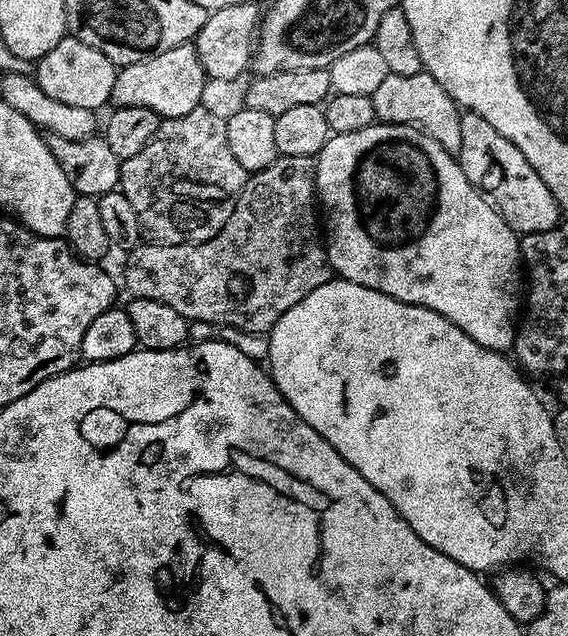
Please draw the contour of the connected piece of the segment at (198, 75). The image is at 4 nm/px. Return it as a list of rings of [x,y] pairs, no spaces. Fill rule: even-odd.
[[[194,45],[169,48],[169,52],[161,52],[149,56],[145,60],[131,62],[127,66],[118,67],[113,80],[111,102],[115,106],[144,106],[153,108],[160,119],[185,116],[185,112],[193,112],[204,101],[203,89],[209,85],[207,73],[201,68],[201,60],[197,56]]]

